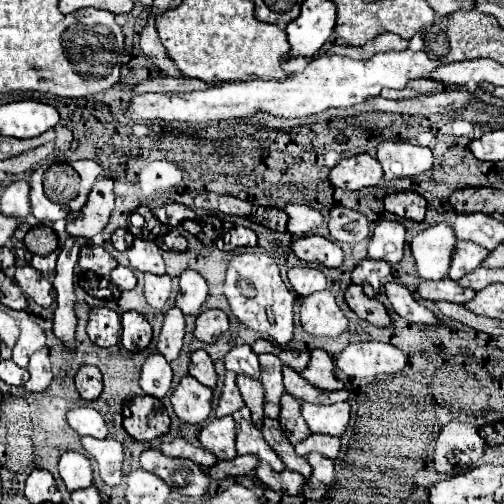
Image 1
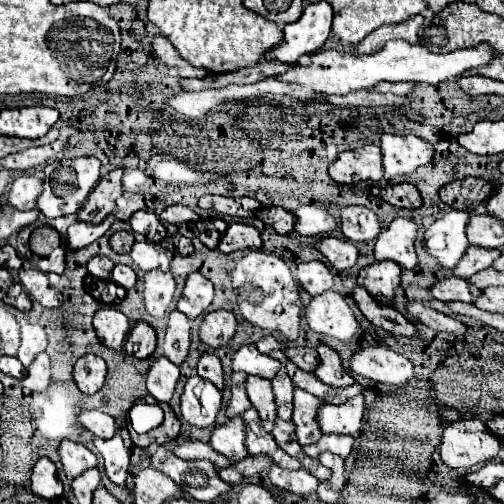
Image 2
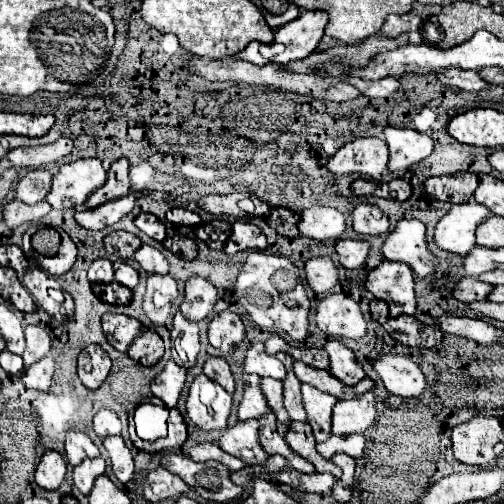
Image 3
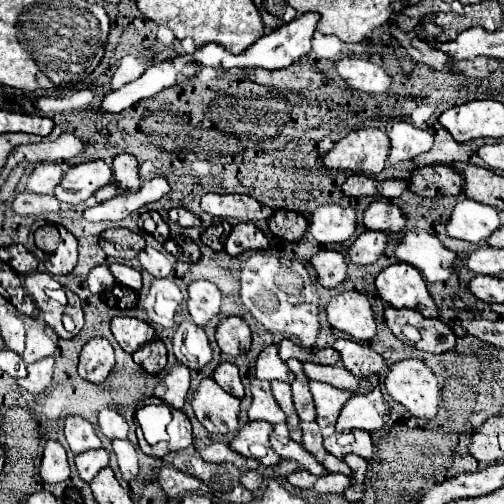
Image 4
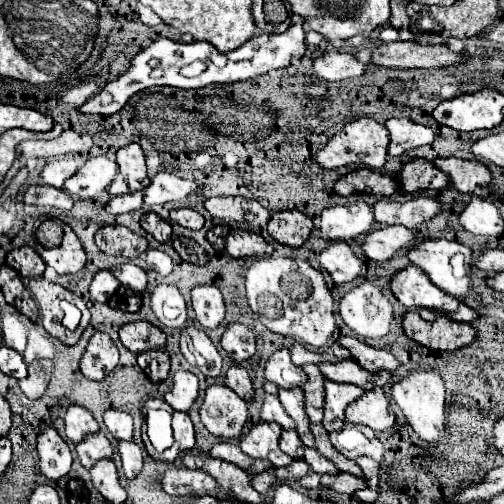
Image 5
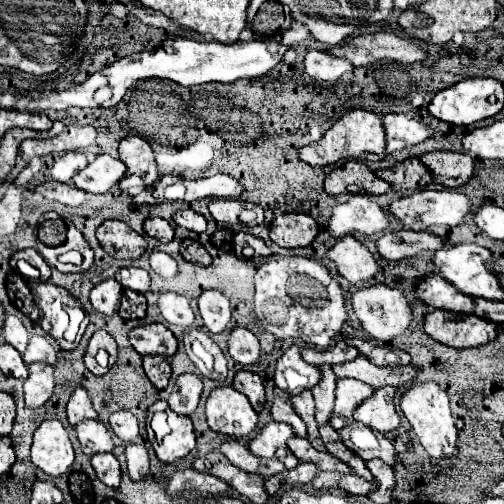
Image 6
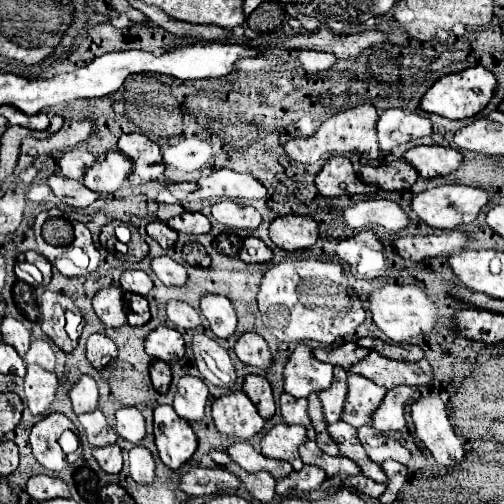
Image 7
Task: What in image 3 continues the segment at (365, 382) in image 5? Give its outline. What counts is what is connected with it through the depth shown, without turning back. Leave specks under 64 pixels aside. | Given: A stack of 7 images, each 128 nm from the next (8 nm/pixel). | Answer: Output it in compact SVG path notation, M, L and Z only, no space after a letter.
M294 362L294 374L296 374L296 378L300 382L310 384L310 386L322 390L322 392L328 392L328 394L332 394L332 396L336 396L340 400L346 400L346 398L354 398L356 396L354 388L350 388L346 384L340 384L340 380L332 378L330 372L326 372L326 370L308 368L308 366L300 364L300 362Z

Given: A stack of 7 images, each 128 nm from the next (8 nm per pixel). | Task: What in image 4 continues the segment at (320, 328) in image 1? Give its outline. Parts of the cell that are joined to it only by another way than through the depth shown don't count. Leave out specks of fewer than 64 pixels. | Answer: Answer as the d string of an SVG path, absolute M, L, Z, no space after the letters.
M356 290L336 294L326 306L328 324L354 340L366 342L376 332L372 302L366 294Z

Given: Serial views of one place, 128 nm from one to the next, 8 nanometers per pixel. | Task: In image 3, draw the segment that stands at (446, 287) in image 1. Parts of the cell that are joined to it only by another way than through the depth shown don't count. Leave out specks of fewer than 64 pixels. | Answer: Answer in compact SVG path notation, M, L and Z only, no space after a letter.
M462 276L456 282L452 296L460 302L474 302L474 300L484 300L484 296L488 296L490 290L492 290L492 284L484 284L474 276Z

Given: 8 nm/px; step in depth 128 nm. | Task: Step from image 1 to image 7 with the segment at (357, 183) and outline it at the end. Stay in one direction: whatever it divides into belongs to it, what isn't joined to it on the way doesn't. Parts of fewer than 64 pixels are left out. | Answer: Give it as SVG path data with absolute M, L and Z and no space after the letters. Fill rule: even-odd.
M372 104L356 106L344 112L338 112L336 116L328 118L322 126L320 132L310 136L310 138L294 138L286 144L286 152L290 158L296 162L304 164L314 164L324 156L336 156L336 154L368 154L378 150L378 138L376 138L376 122L378 114ZM340 142L340 146L336 146Z

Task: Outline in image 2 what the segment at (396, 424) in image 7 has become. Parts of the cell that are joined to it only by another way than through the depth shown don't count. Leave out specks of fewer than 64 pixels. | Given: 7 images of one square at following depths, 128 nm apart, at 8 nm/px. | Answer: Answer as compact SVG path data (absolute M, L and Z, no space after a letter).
M354 396L346 404L320 404L316 420L322 434L348 434L356 436L362 426L364 414L364 396Z

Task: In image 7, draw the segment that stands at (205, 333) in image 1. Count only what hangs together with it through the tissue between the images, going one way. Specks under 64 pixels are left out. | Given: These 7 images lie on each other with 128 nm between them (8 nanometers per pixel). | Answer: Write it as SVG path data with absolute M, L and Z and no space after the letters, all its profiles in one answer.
M256 332L240 334L238 342L234 344L234 352L248 366L256 366L256 368L266 370L272 364L272 354L268 350L266 340Z

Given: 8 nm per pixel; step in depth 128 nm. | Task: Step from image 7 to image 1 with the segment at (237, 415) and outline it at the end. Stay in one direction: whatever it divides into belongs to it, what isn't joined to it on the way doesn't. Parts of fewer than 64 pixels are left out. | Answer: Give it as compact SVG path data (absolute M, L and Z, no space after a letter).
M184 376L170 396L176 416L188 424L200 424L212 410L212 390L202 386L196 378Z

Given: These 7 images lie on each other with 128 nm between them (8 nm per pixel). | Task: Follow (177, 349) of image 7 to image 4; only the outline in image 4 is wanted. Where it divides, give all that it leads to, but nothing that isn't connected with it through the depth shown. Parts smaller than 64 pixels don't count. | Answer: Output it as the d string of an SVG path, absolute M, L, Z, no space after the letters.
M130 316L114 318L110 324L110 330L112 330L116 342L122 346L122 350L126 350L130 354L136 352L136 348L140 348L140 344L154 340L154 328L148 322L130 318Z

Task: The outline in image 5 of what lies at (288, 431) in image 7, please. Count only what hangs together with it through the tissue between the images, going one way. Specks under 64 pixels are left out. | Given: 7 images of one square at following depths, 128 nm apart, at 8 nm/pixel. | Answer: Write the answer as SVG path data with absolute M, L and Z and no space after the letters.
M258 422L252 426L252 430L240 440L240 450L248 454L250 458L264 458L268 460L274 468L278 466L288 466L292 458L284 454L278 446L282 428L272 422Z

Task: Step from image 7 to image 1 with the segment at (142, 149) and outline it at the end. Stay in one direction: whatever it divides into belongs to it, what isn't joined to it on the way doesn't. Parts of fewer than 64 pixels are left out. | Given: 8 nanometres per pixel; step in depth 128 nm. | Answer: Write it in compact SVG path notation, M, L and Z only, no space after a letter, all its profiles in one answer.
M102 178L92 186L82 210L66 216L66 232L76 238L92 238L102 232L114 210L114 180Z

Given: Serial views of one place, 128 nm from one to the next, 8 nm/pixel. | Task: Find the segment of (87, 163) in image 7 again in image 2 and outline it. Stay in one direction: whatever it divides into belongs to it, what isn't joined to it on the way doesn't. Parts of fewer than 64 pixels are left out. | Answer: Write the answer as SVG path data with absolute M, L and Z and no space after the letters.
M22 174L12 182L12 188L8 192L8 202L16 210L32 210L36 208L36 196L42 188L42 176L40 174Z

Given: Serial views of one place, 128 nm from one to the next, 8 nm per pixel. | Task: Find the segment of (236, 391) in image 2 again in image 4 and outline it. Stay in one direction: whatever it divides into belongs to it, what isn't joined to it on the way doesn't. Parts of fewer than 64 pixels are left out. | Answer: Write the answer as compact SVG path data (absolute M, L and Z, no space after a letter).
M252 378L250 380L250 392L252 392L252 404L248 408L250 420L266 420L270 424L284 420L284 412L280 412L280 406L272 400L270 382Z

